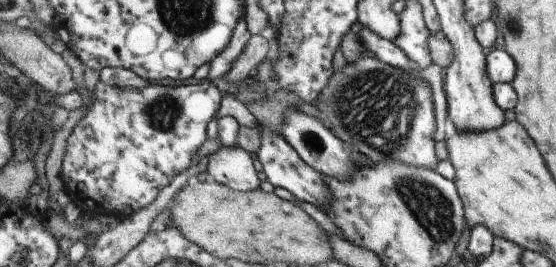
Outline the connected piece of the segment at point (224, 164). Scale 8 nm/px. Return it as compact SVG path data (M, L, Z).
M224 146L216 153L209 156L209 163L207 165L207 173L210 178L220 183L229 185L235 190L250 191L260 188L265 177L256 169L254 157L250 155L249 151L240 146Z

